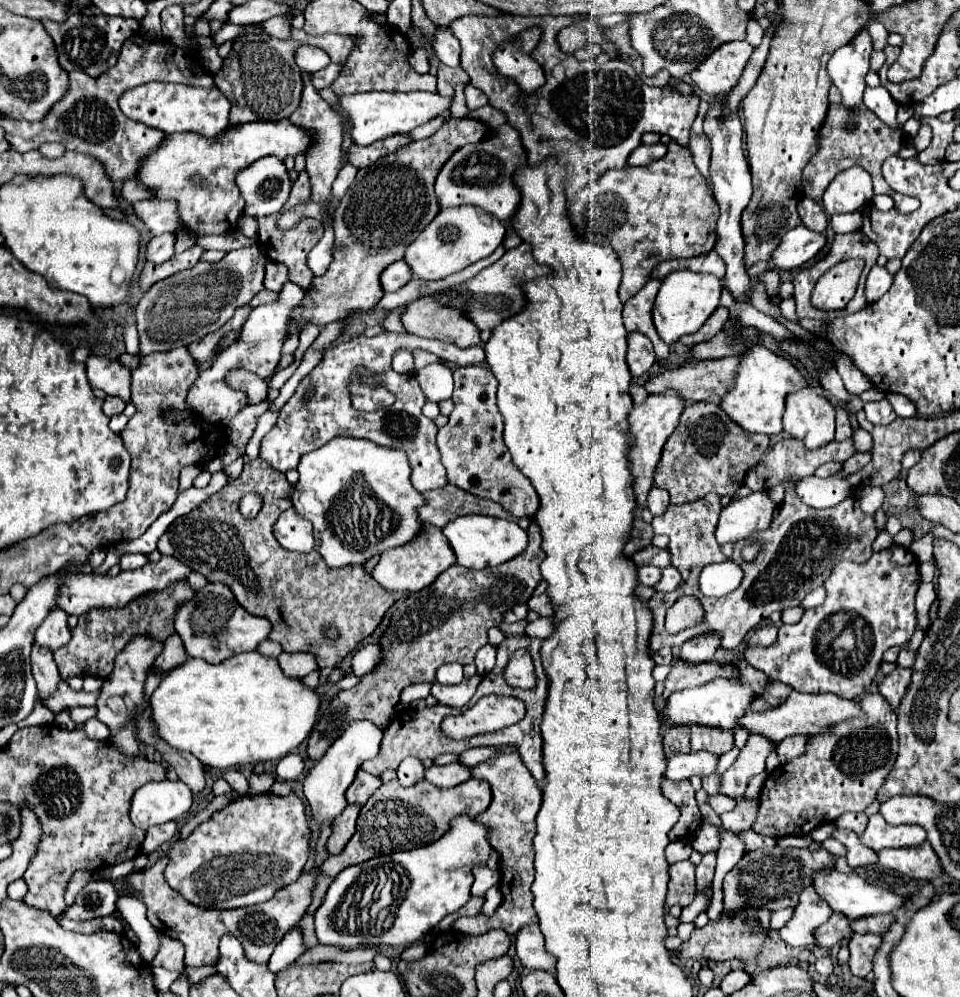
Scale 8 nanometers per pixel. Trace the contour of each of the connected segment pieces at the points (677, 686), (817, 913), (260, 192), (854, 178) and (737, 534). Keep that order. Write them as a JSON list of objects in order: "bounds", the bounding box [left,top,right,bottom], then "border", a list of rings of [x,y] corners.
[{"bounds":[663,657,737,697],"border":[[[677,657],[677,661],[673,661],[671,671],[665,679],[663,697],[669,697],[671,693],[687,689],[687,687],[709,683],[709,679],[717,679],[717,677],[737,677],[737,669],[725,661],[709,661],[709,663],[691,665]]]},{"bounds":[779,887,831,947],"border":[[[805,887],[795,905],[793,917],[779,929],[779,937],[791,947],[813,947],[813,931],[831,917],[831,909],[813,887]]]},{"bounds":[237,157,291,217],"border":[[[265,157],[237,175],[245,199],[245,215],[265,217],[279,213],[291,193],[289,173],[277,157]]]},{"bounds":[823,167,873,215],"border":[[[861,167],[841,171],[823,195],[823,209],[829,215],[853,213],[873,197],[871,175]]]},{"bounds":[717,491,775,543],"border":[[[765,491],[751,493],[749,497],[733,499],[719,517],[717,523],[717,543],[735,543],[739,539],[753,537],[757,531],[763,531],[771,525],[775,503]]]}]

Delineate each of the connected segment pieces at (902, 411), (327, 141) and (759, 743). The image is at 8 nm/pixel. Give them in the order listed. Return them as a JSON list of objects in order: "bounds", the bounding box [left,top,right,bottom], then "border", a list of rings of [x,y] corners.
[{"bounds":[885,393,917,417],"border":[[[887,393],[885,397],[887,397],[889,403],[893,405],[897,417],[913,417],[913,415],[917,415],[915,405],[913,405],[905,395],[899,395],[899,393]]]},{"bounds":[277,75,343,229],"border":[[[309,75],[303,77],[305,81],[305,89],[303,89],[303,97],[301,97],[301,105],[299,109],[291,115],[291,123],[309,131],[313,137],[313,143],[309,145],[309,151],[305,151],[305,161],[307,161],[307,173],[311,175],[311,199],[303,205],[293,207],[293,211],[287,211],[279,217],[277,227],[279,229],[293,229],[303,217],[313,217],[319,219],[321,223],[325,223],[331,215],[329,215],[329,207],[331,207],[331,185],[343,165],[343,157],[341,157],[341,143],[343,143],[343,135],[341,135],[341,125],[339,125],[339,117],[333,113],[331,105],[327,101],[321,99],[321,95],[317,93],[317,89],[311,85]]]},{"bounds":[719,735,773,799],"border":[[[749,735],[747,745],[739,751],[737,761],[721,775],[719,795],[741,799],[753,775],[765,771],[765,759],[773,751],[773,743],[763,735]]]}]

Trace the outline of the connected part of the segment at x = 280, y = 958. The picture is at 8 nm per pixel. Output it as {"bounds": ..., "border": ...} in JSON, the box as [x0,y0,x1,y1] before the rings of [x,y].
{"bounds":[269,929,305,973],"border":[[[291,929],[285,939],[275,947],[271,959],[269,959],[269,971],[275,971],[279,973],[281,969],[289,967],[301,953],[305,951],[303,947],[303,937],[301,937],[301,931],[299,929]]]}

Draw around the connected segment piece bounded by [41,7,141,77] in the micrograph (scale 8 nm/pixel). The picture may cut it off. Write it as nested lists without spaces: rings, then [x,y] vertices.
[[[85,7],[79,13],[65,19],[65,23],[53,23],[49,19],[41,19],[47,33],[53,37],[59,53],[59,63],[65,71],[85,71],[91,77],[99,77],[103,71],[113,67],[119,57],[119,49],[123,41],[139,31],[137,19],[111,17],[101,13],[97,7]]]

